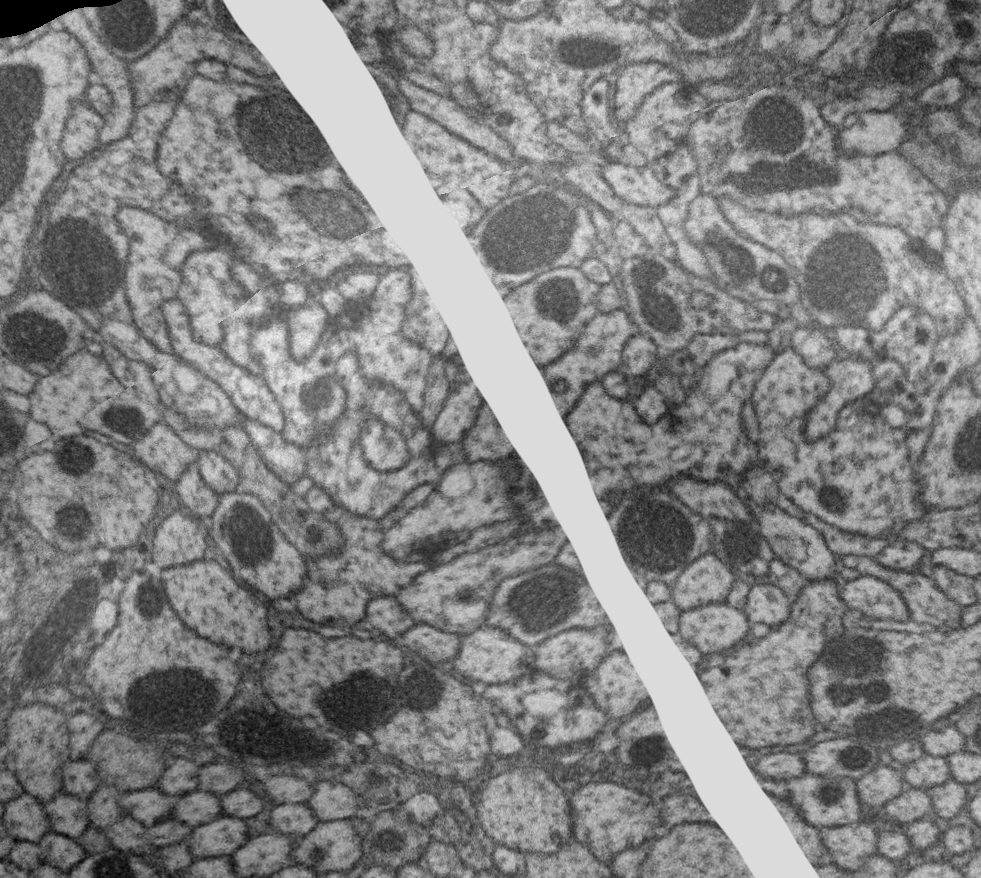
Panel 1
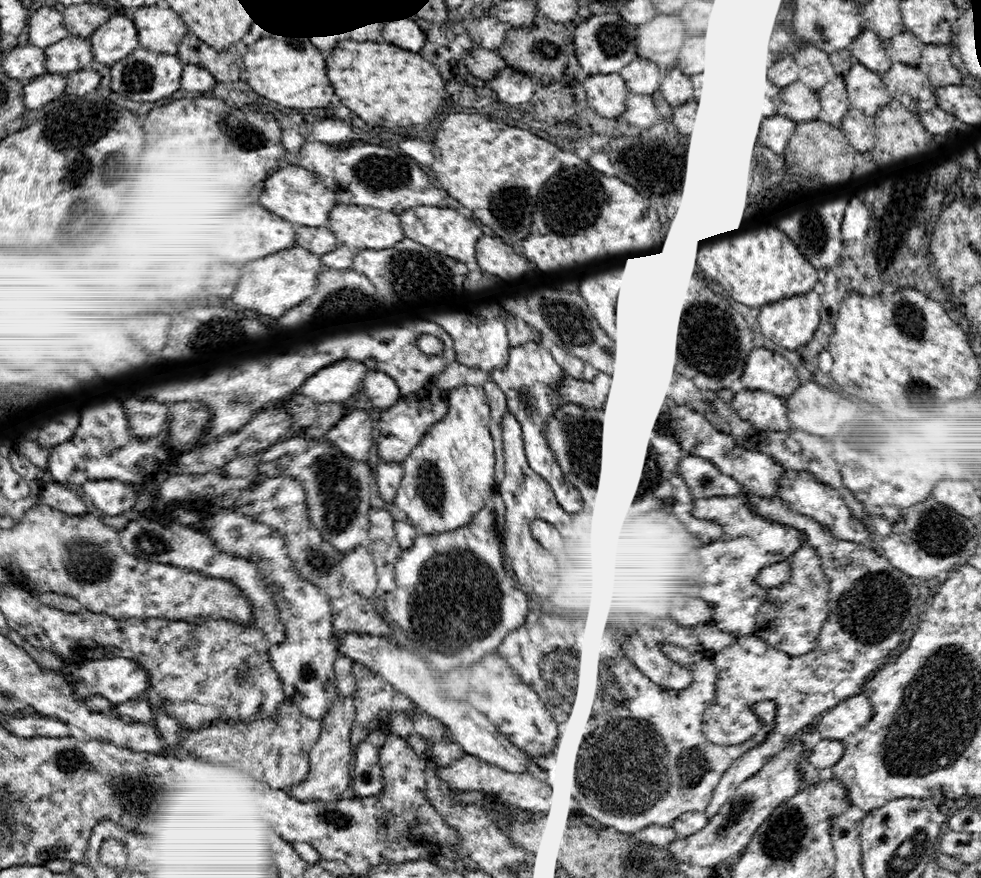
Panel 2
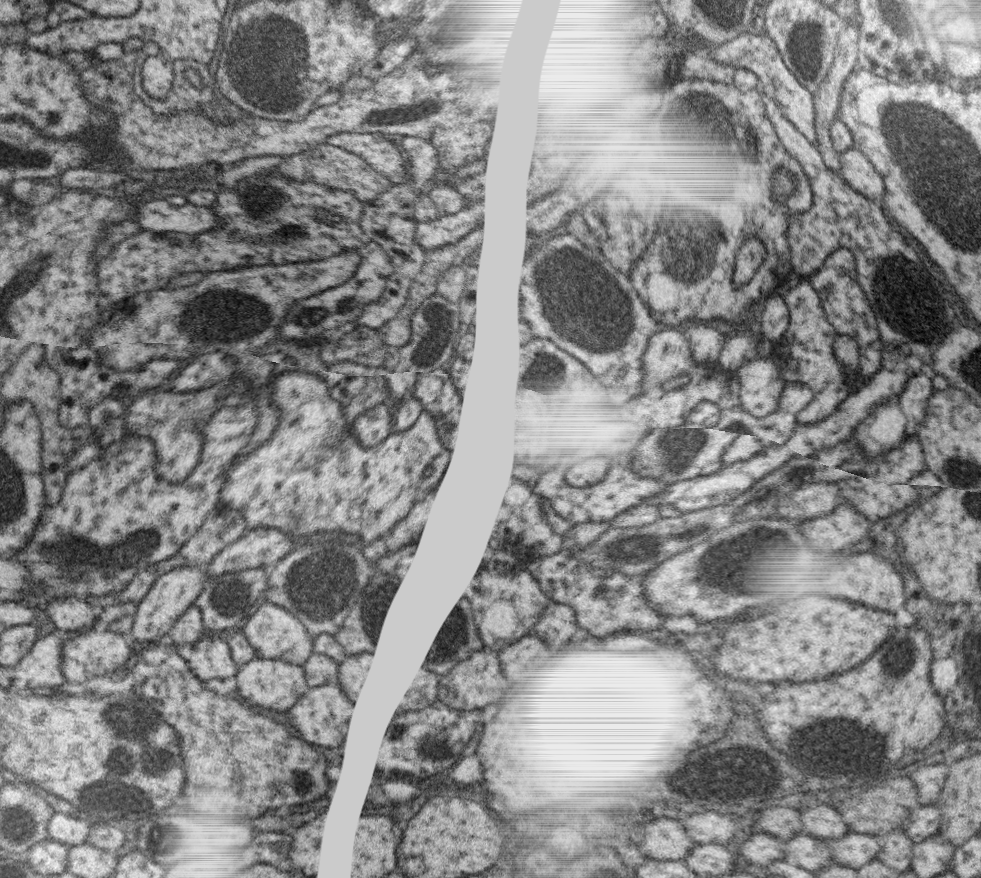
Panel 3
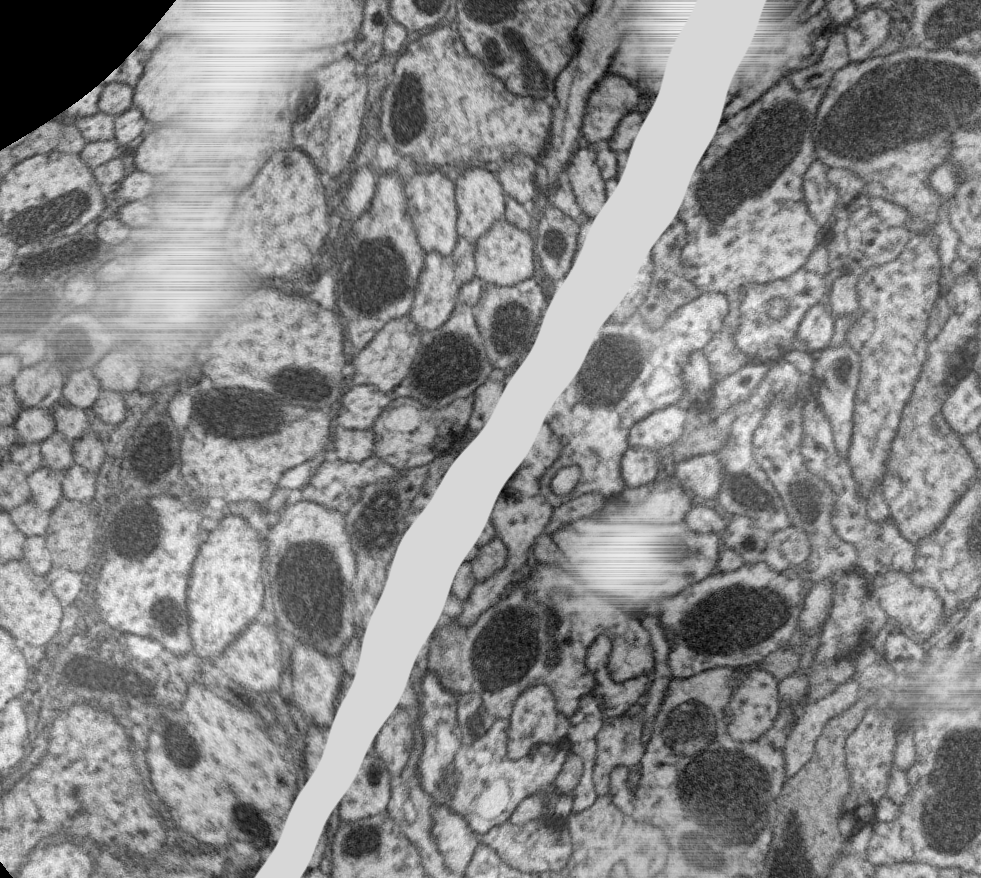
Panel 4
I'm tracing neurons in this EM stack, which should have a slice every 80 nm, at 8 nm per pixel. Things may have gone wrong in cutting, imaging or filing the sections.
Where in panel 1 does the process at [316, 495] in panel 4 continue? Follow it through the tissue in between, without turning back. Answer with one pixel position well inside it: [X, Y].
[337, 584]

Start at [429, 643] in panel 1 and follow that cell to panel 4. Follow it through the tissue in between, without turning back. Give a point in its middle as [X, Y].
[363, 403]

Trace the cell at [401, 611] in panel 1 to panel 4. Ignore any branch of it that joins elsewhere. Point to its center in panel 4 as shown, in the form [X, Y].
[353, 446]

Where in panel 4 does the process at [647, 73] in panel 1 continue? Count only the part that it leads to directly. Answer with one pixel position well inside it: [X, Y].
[913, 608]

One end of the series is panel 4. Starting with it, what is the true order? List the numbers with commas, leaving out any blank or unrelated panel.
4, 2, 3, 1

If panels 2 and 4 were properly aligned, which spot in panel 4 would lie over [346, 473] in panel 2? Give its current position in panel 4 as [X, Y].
[730, 486]

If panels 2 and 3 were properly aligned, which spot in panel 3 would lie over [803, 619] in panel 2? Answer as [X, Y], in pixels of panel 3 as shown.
[852, 294]

